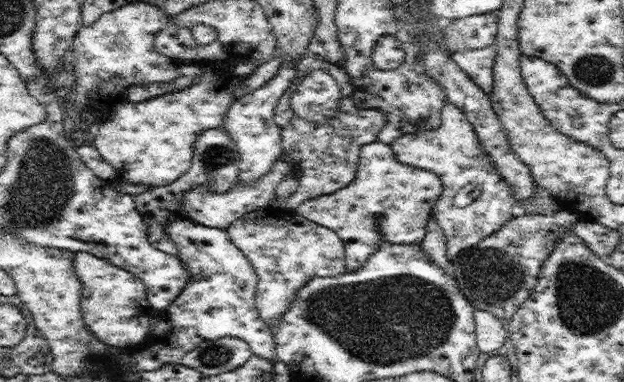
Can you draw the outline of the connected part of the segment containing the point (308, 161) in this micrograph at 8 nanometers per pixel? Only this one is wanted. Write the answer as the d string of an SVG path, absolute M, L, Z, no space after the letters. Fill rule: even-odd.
M308 50L302 54L302 60L298 62L296 76L292 78L292 82L280 96L276 110L274 110L274 122L278 124L280 136L282 136L282 154L294 162L298 176L300 176L300 184L298 184L296 192L292 192L284 202L278 204L278 200L272 200L270 202L272 206L294 212L302 202L306 202L310 198L318 198L322 194L334 194L334 192L342 190L344 186L348 186L348 182L352 182L356 178L360 146L372 146L372 142L376 142L380 130L386 126L386 118L380 110L358 110L354 106L352 94L356 94L354 84L350 84L350 78L342 66L330 64L326 58L322 58L314 52L308 52ZM312 70L328 72L340 90L338 110L336 110L334 118L330 118L328 122L304 122L304 120L296 118L288 106L288 100L290 100L292 92L296 90L296 84L300 84L300 80L306 74L310 74Z

